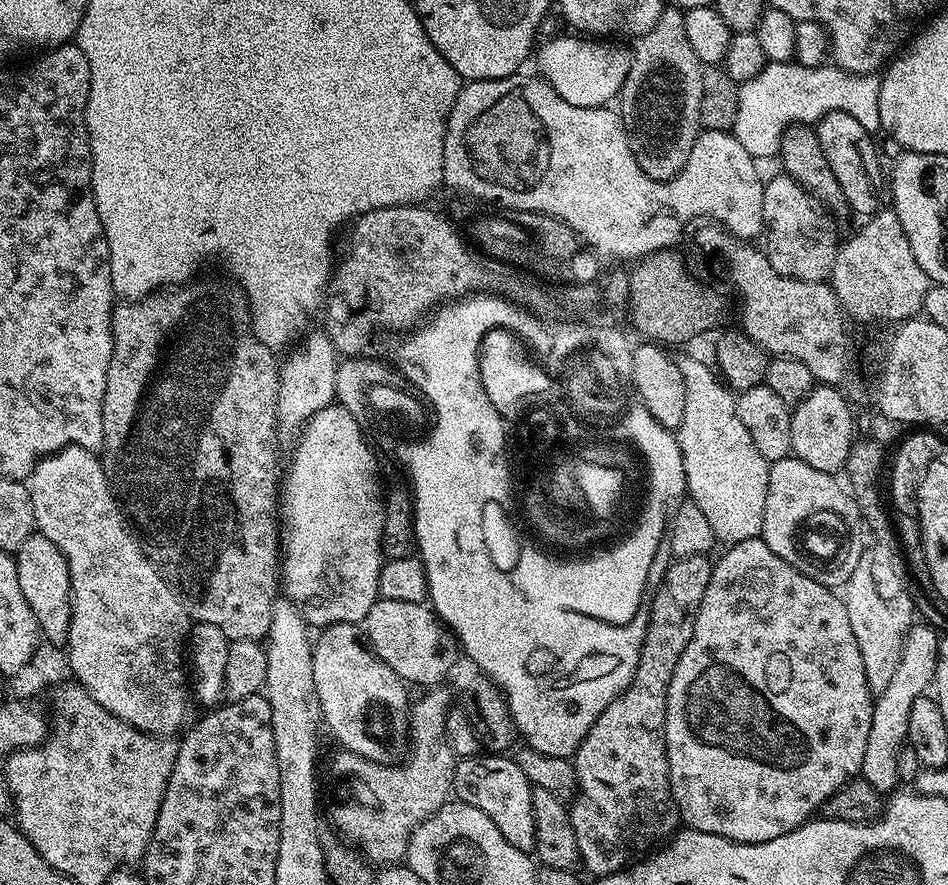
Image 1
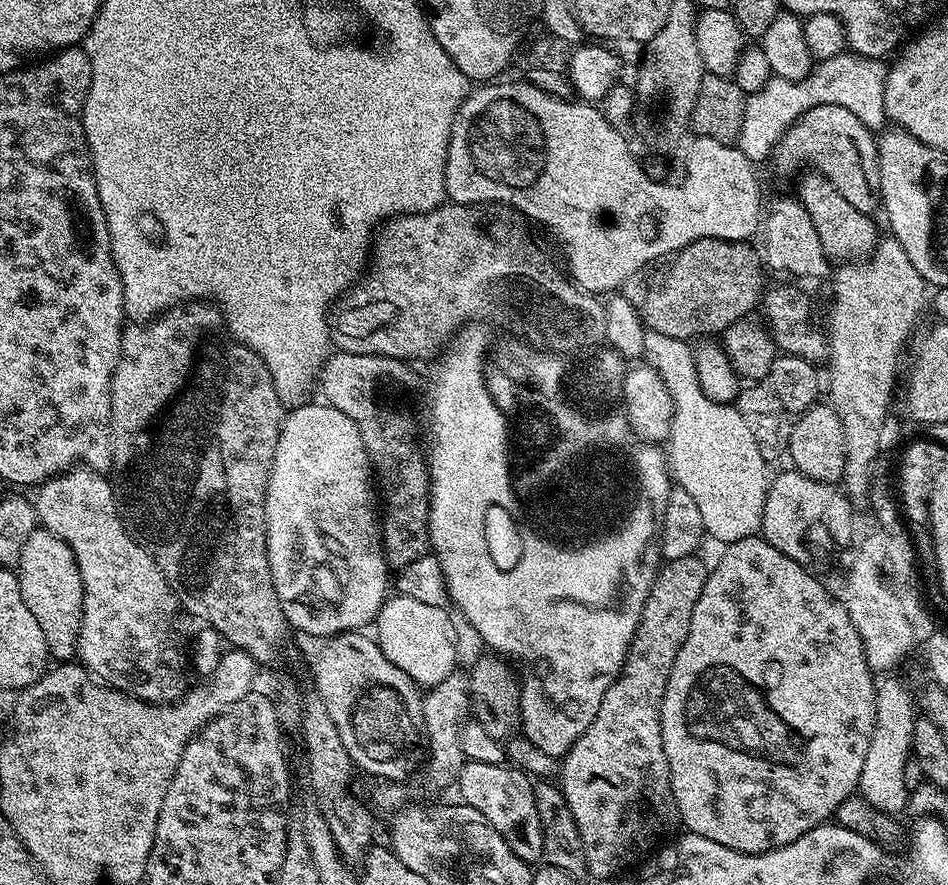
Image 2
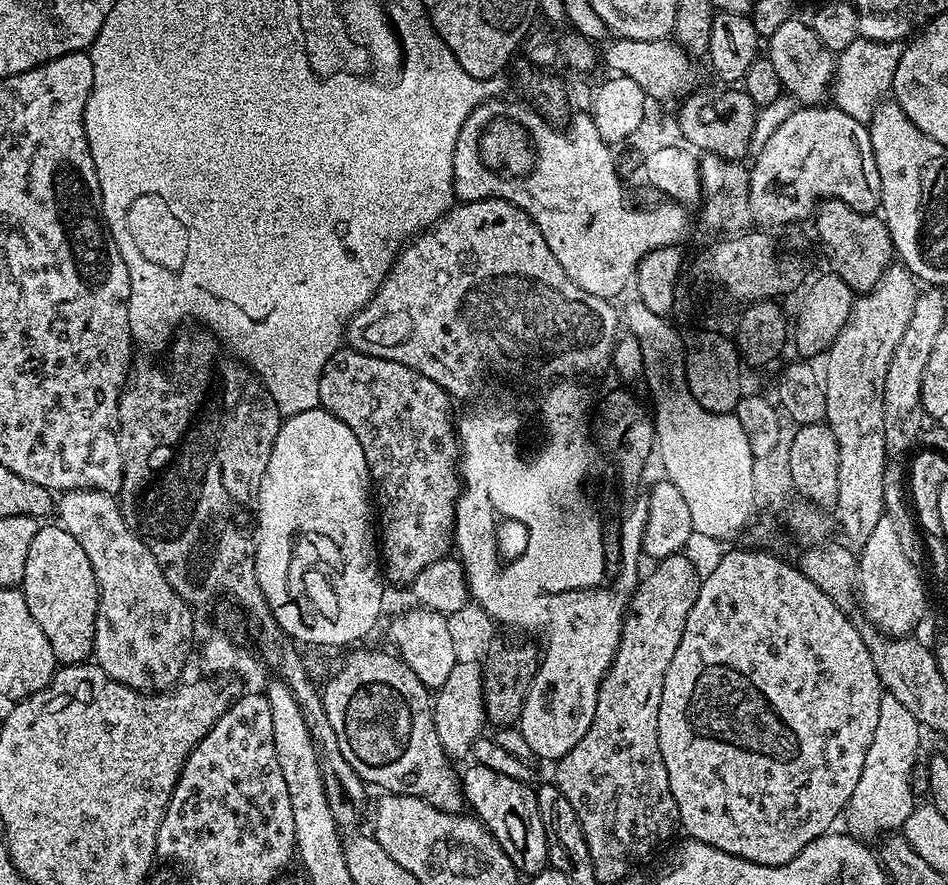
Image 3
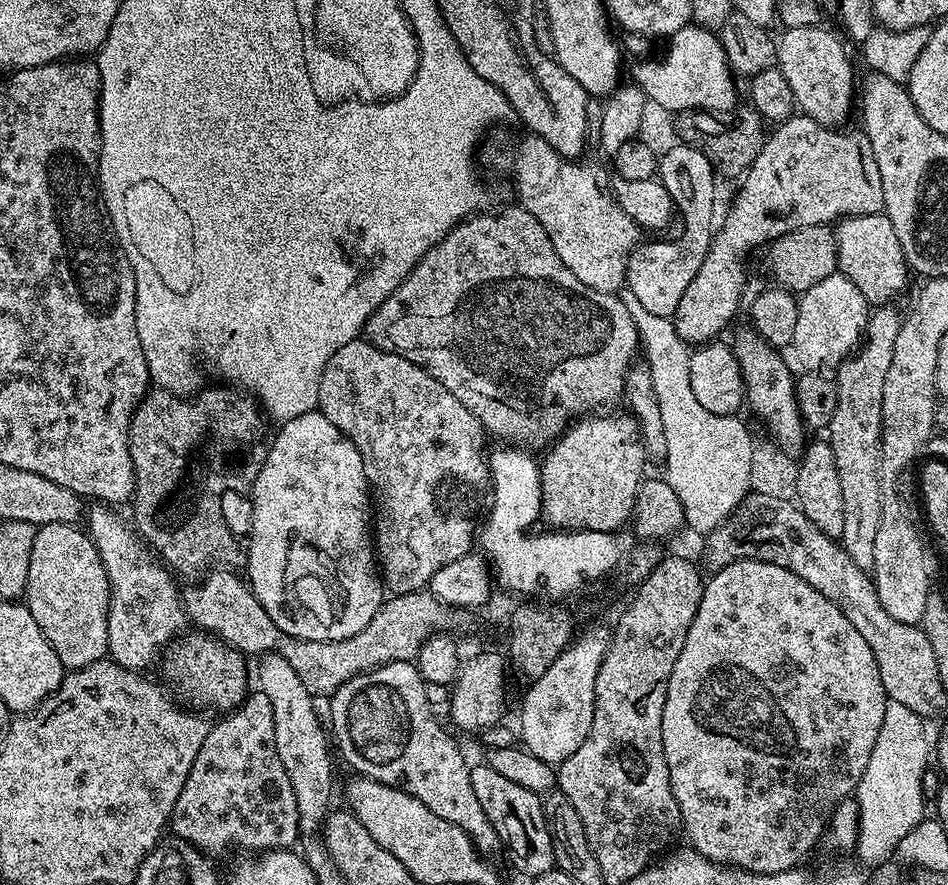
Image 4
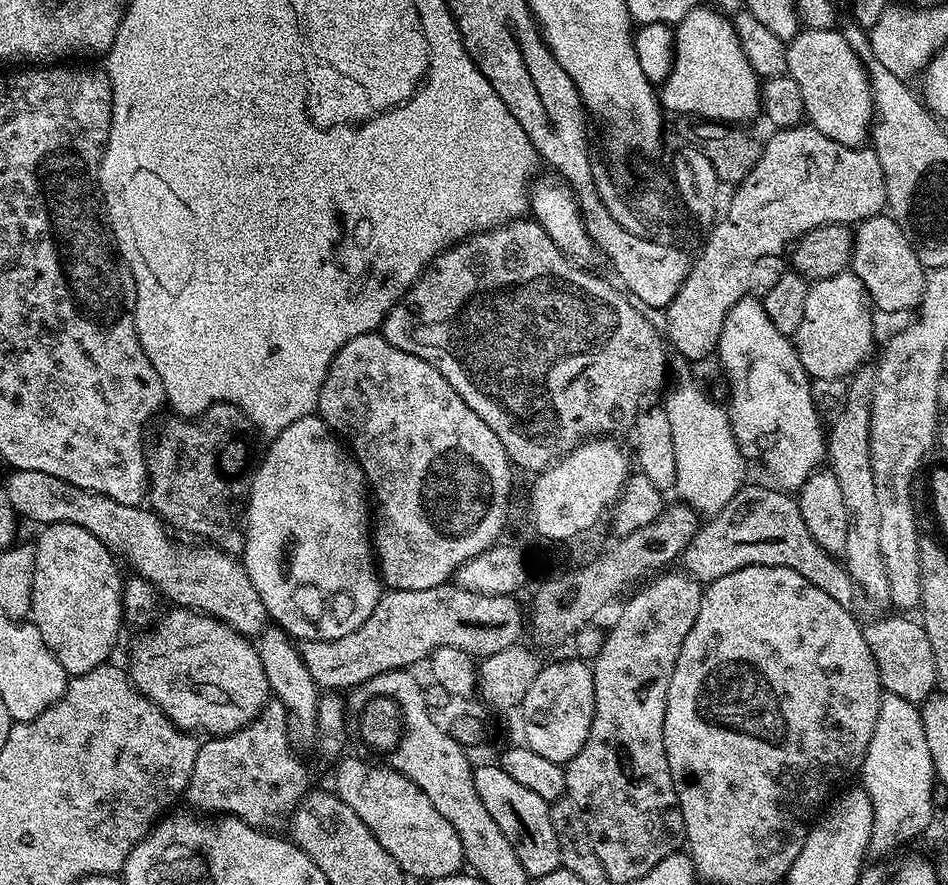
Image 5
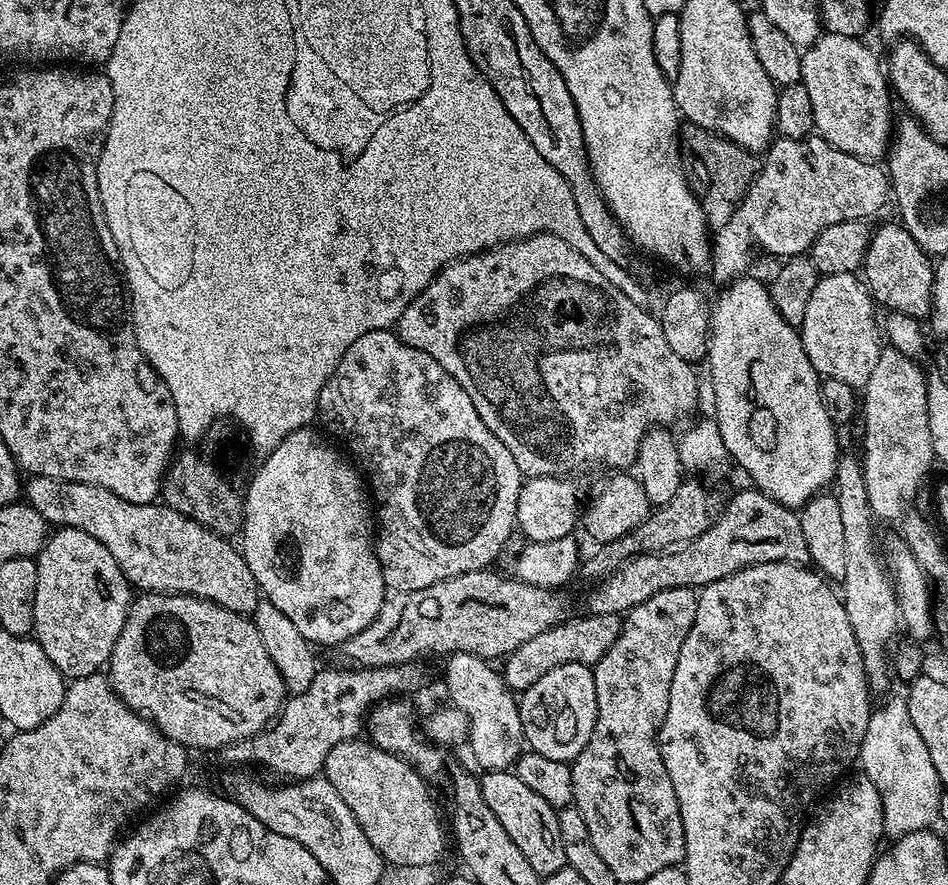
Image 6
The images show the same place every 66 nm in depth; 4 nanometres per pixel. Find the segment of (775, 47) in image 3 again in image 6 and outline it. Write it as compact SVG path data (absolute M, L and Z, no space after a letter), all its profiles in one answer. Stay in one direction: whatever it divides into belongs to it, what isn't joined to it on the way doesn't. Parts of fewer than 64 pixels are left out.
M824 32L815 44L803 49L800 79L814 105L818 135L846 154L880 162L885 159L894 136L891 108L894 100L881 58L879 60L864 42L855 36Z

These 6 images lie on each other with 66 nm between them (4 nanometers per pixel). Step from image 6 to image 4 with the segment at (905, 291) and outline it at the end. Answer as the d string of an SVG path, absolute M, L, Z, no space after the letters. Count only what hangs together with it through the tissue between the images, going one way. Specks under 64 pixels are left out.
M883 214L849 216L841 219L834 231L838 246L838 272L858 286L869 305L891 305L892 299L907 286L910 269L902 254L898 234L894 234L894 226L890 226L890 218Z

